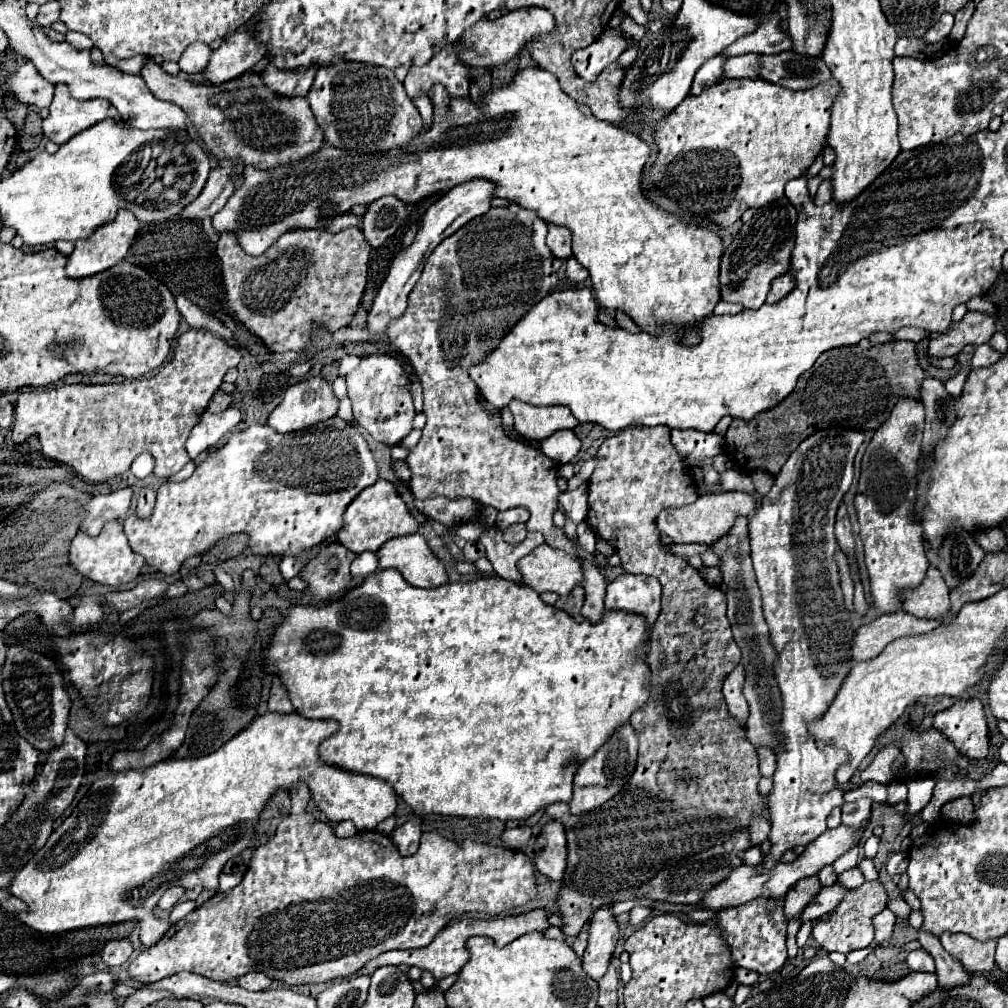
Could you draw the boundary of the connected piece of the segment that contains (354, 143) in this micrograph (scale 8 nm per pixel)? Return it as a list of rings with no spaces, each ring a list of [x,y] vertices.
[[[337,63],[335,67],[321,67],[307,101],[323,129],[325,141],[339,149],[387,151],[399,143],[411,141],[423,127],[421,115],[407,97],[403,83],[385,67],[367,67],[365,63]]]

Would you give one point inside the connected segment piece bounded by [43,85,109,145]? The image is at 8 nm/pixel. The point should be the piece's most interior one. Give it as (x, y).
(68, 117)

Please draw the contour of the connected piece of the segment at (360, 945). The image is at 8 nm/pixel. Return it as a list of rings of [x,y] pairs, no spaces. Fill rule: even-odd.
[[[291,813],[289,817],[285,817],[279,823],[273,839],[269,839],[267,843],[259,845],[253,851],[253,857],[249,861],[249,869],[247,869],[243,881],[235,889],[229,889],[225,893],[215,893],[209,901],[205,901],[193,913],[189,913],[181,921],[173,923],[167,929],[167,933],[159,939],[159,943],[155,943],[153,947],[145,949],[141,955],[137,955],[137,959],[131,961],[129,973],[131,973],[133,979],[137,979],[141,983],[155,983],[155,981],[161,981],[161,979],[171,977],[175,973],[181,973],[181,971],[197,973],[197,975],[203,975],[203,977],[209,977],[209,979],[221,981],[221,983],[235,981],[239,975],[245,975],[249,971],[267,973],[267,977],[277,979],[277,981],[285,981],[287,985],[329,983],[329,981],[335,981],[339,977],[341,979],[343,977],[349,977],[363,963],[379,957],[381,953],[387,953],[387,951],[393,951],[393,949],[421,949],[421,947],[427,947],[435,939],[435,935],[451,919],[457,919],[463,913],[481,911],[481,913],[487,913],[487,915],[499,915],[499,913],[505,913],[505,911],[509,911],[509,909],[513,909],[517,905],[523,905],[523,903],[527,903],[527,901],[531,901],[535,897],[537,897],[537,885],[535,885],[535,869],[533,869],[533,863],[531,863],[531,859],[527,855],[523,855],[519,851],[501,849],[501,847],[487,847],[487,845],[481,845],[481,843],[475,843],[475,841],[463,841],[459,845],[459,843],[453,843],[449,839],[443,839],[437,833],[423,833],[421,845],[419,845],[417,853],[403,857],[397,851],[397,847],[393,845],[391,837],[381,835],[377,831],[363,831],[363,833],[357,833],[353,837],[339,839],[339,837],[335,837],[333,827],[329,823],[317,821],[311,813],[299,813],[299,815],[293,815]]]

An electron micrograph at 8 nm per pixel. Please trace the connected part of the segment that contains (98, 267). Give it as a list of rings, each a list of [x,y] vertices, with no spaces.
[[[129,209],[119,211],[117,219],[99,227],[99,231],[95,231],[95,235],[91,235],[91,239],[85,239],[85,241],[81,239],[79,243],[75,243],[75,251],[69,255],[69,261],[65,267],[67,275],[73,279],[83,279],[83,277],[97,275],[101,271],[107,271],[109,267],[117,265],[127,255],[137,231],[139,231],[139,221],[135,219],[135,215]]]

